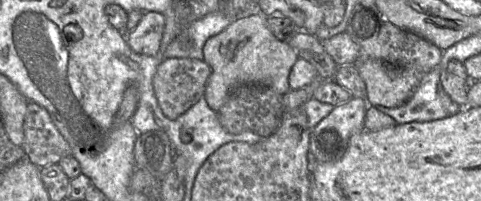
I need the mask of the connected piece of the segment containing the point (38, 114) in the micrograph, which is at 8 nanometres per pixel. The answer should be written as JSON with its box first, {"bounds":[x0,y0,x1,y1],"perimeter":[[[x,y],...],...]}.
{"bounds":[24,102,72,168],"perimeter":[[[28,102],[24,119],[25,158],[42,168],[72,156],[68,142],[53,123],[48,111],[37,103]]]}

